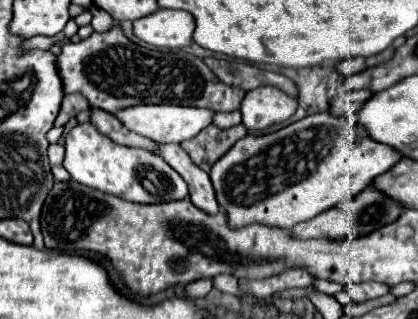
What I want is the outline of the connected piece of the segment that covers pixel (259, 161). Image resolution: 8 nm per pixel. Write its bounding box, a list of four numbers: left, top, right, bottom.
[210,112,400,230]

